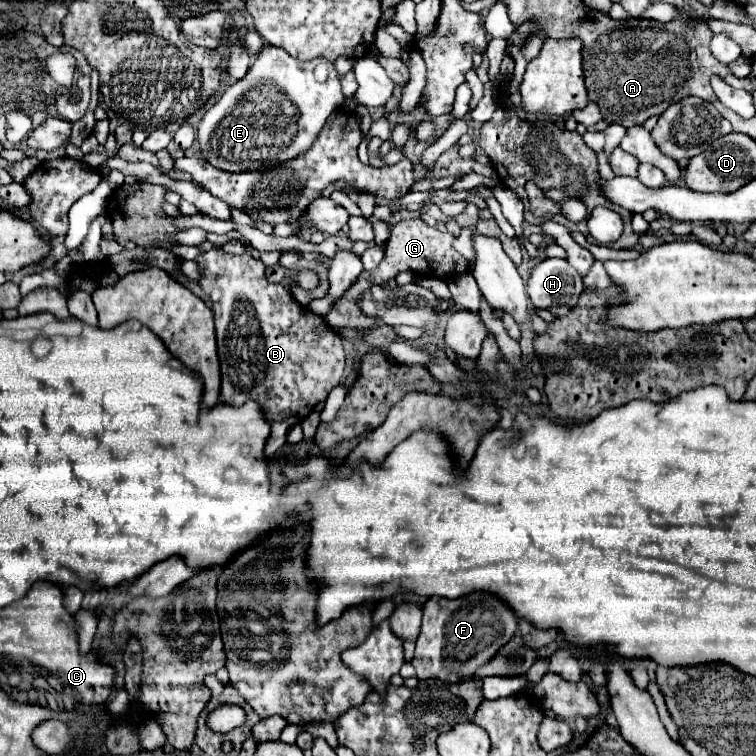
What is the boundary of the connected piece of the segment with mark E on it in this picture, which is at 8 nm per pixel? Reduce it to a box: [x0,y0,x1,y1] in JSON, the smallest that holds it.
[198,45,344,173]

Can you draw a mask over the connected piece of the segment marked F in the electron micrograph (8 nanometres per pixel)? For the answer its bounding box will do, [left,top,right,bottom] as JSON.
[410,591,518,683]

